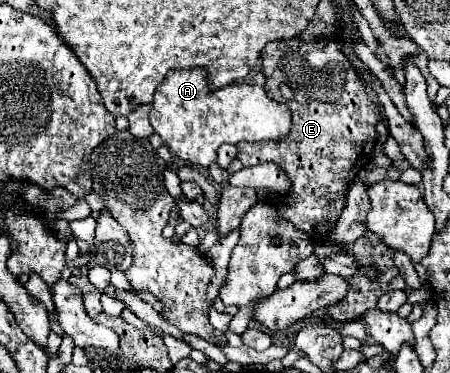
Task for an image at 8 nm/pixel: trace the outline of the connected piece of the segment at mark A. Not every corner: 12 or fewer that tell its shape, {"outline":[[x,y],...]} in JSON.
{"outline":[[171,71],[149,119],[169,151],[209,167],[223,143],[279,139],[287,105],[263,87],[211,89]]}

